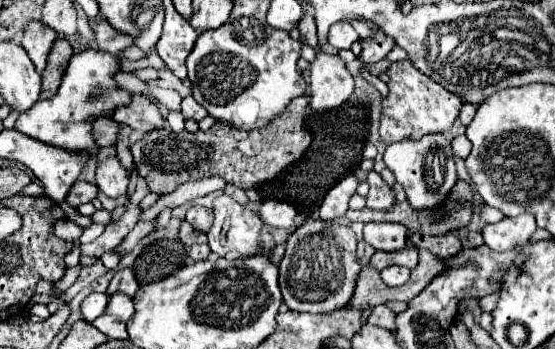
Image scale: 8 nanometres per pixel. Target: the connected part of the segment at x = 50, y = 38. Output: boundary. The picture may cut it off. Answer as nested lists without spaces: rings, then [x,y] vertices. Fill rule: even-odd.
[[[31,21],[27,31],[25,31],[25,35],[23,35],[21,45],[29,53],[33,65],[35,65],[35,69],[39,73],[47,65],[47,55],[49,55],[51,47],[53,47],[55,39],[57,39],[57,33],[51,27],[43,25],[41,21]]]

